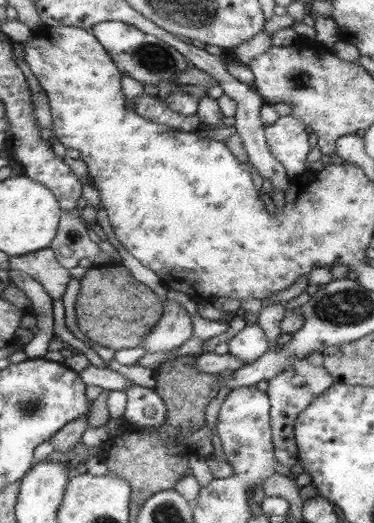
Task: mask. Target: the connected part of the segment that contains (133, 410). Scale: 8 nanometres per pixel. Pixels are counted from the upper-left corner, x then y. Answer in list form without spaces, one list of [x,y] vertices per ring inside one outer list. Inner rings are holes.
[[[129,385],[125,389],[126,404],[122,417],[128,426],[159,427],[165,423],[165,404],[153,388]]]

